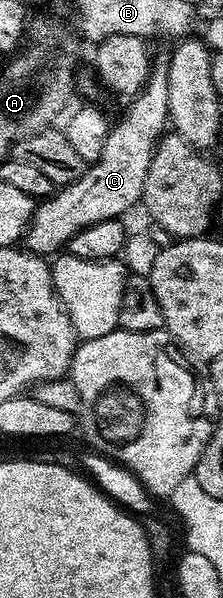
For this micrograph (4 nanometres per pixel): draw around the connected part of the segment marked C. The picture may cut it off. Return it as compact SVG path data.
M160 60L152 67L152 75L143 90L127 103L124 115L115 120L104 138L102 156L85 169L84 175L69 186L59 187L33 209L32 222L24 231L23 245L33 254L52 256L63 251L68 241L90 224L111 218L123 219L124 213L144 197L146 172L152 154L169 125L166 100L167 61Z

